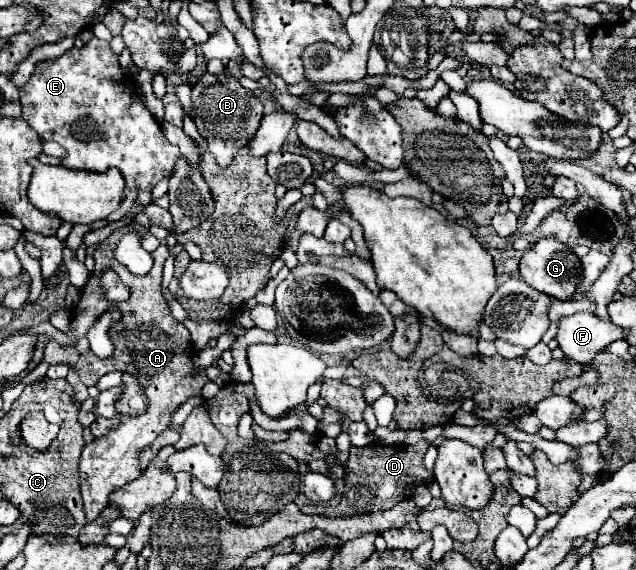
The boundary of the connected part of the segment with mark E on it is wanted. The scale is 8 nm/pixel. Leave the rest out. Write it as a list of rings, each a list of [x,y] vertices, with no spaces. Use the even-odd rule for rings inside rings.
[[[93,38],[81,50],[71,48],[59,58],[37,62],[35,72],[31,74],[29,82],[19,90],[19,94],[23,106],[21,118],[43,140],[53,140],[67,150],[67,156],[63,158],[63,166],[67,168],[105,172],[107,168],[115,166],[121,170],[129,188],[139,186],[139,190],[145,190],[145,188],[153,188],[175,166],[179,148],[173,146],[163,136],[159,122],[153,118],[153,114],[145,108],[145,104],[137,96],[135,82],[131,80],[131,76],[121,72],[117,56],[109,48],[109,42]]]

